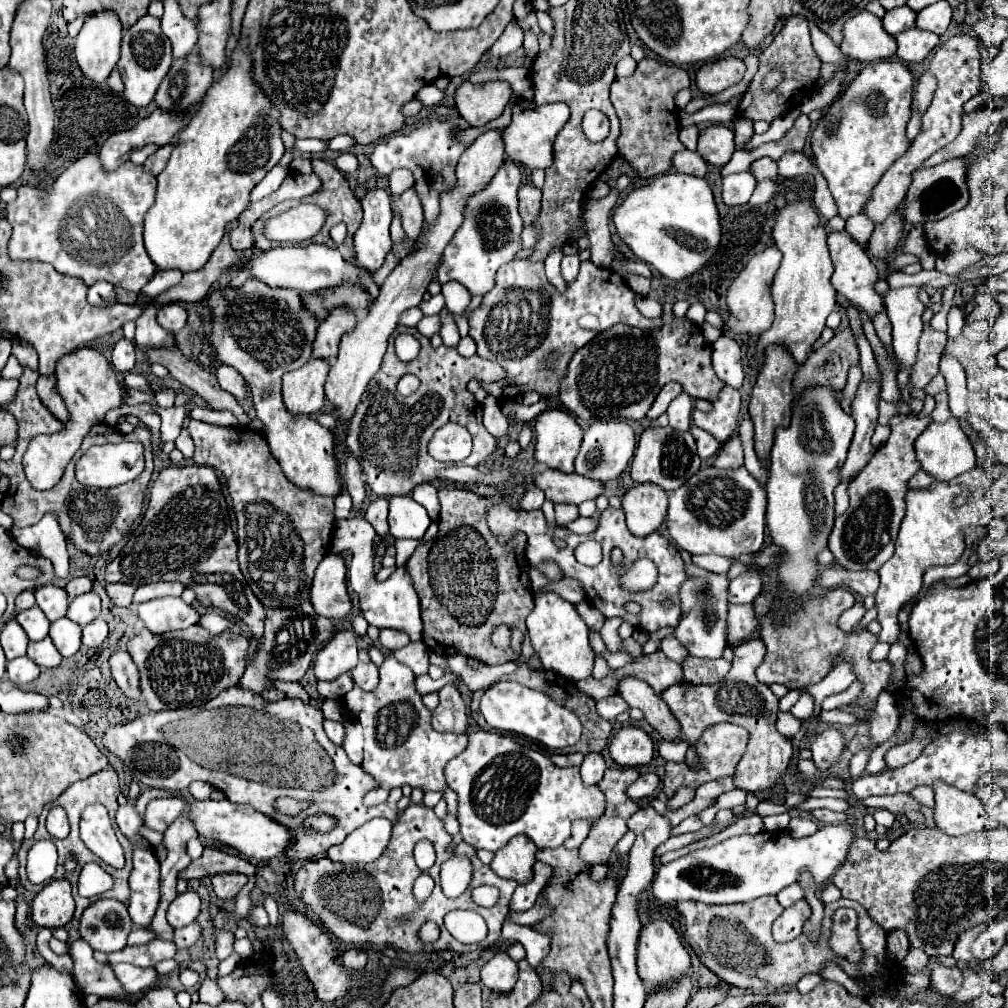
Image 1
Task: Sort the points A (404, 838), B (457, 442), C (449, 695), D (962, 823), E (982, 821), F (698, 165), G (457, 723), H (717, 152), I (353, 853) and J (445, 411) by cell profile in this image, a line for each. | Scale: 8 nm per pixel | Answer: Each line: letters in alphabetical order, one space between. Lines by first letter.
A
B
C G
D E
F
H
I
J

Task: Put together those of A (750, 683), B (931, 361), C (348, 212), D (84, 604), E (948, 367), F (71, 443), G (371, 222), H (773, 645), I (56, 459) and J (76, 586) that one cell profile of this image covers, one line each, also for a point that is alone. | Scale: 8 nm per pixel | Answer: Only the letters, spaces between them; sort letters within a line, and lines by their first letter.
A
B
C
D
E
F I
G
H
J

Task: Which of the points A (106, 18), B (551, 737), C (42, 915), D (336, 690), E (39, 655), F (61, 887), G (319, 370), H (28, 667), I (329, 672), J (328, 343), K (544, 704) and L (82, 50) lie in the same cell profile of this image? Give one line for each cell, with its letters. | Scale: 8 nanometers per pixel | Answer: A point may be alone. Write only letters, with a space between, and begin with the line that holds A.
A L
B K
C F
D
E
G
H
I
J

